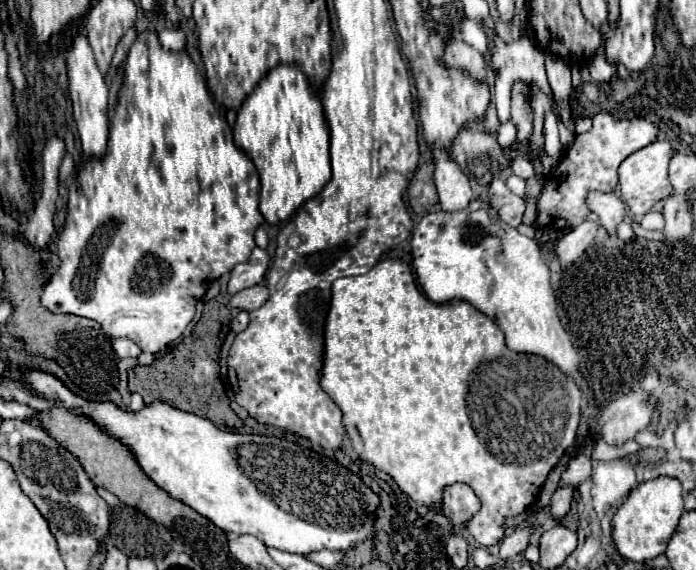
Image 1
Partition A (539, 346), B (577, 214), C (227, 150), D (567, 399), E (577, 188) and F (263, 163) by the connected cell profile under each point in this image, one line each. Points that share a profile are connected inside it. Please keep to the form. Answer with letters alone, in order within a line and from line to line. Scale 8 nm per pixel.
A
B E
C
D
F

